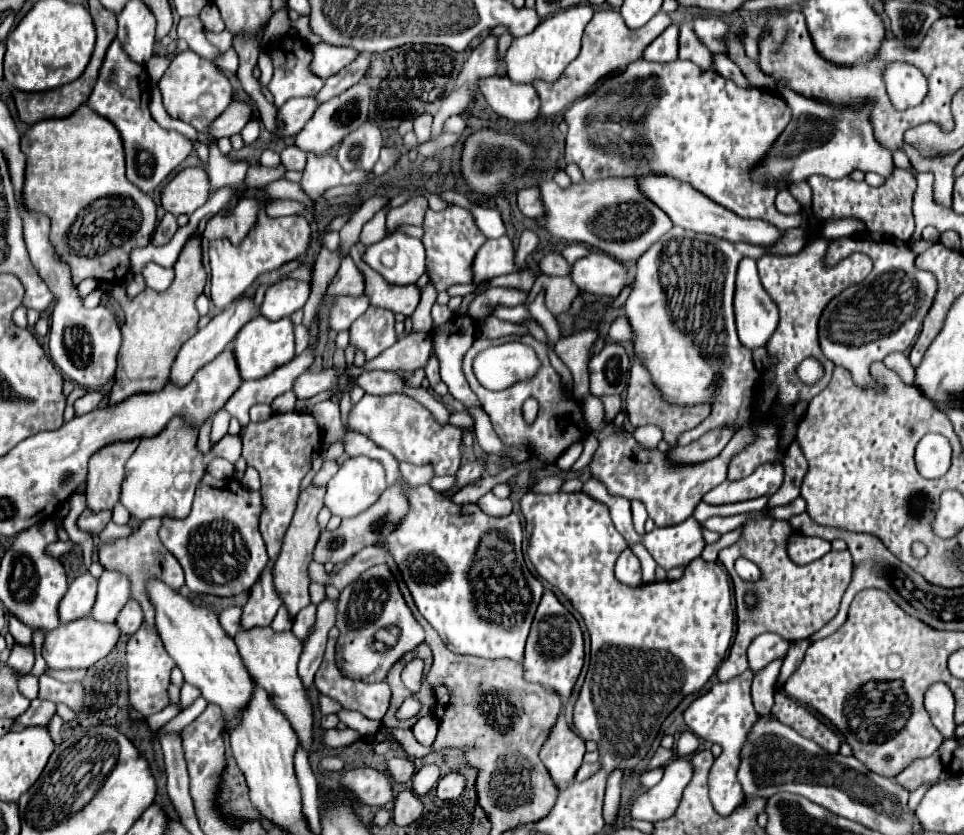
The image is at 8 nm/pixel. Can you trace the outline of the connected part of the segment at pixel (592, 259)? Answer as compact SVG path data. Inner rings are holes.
M591 252L571 266L571 280L581 292L597 296L619 296L621 288L631 284L633 278L625 264L603 252Z

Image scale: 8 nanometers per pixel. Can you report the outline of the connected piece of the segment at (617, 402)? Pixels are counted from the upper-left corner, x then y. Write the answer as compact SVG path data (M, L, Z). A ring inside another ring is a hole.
M601 396L601 402L605 406L605 420L613 422L621 412L621 396Z

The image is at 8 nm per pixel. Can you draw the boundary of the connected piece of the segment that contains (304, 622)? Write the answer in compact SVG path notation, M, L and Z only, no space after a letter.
M310 604L297 614L297 618L295 618L295 622L293 622L291 632L293 632L301 642L307 640L307 634L309 634L309 630L311 630L311 626L315 624L316 610L317 606Z

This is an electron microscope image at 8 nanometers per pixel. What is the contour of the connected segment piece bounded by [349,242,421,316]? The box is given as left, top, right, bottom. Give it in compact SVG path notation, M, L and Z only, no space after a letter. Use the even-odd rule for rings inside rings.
M357 242L349 256L353 258L353 262L357 264L357 268L361 270L363 278L365 278L365 296L369 298L369 304L371 306L377 306L377 308L387 308L391 312L401 312L403 316L411 316L413 310L417 308L419 304L419 288L417 286L393 286L393 284L387 284L381 274L377 274L371 266L367 266L363 262L363 254L365 254L365 244Z

